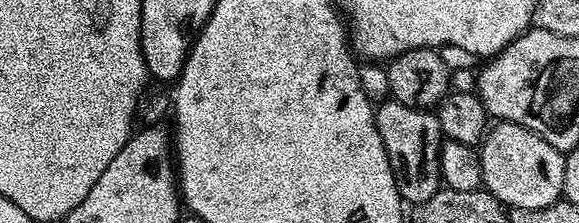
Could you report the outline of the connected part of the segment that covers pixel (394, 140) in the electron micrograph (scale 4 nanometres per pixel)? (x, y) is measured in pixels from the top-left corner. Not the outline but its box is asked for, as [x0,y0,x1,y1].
[375,99,443,203]

